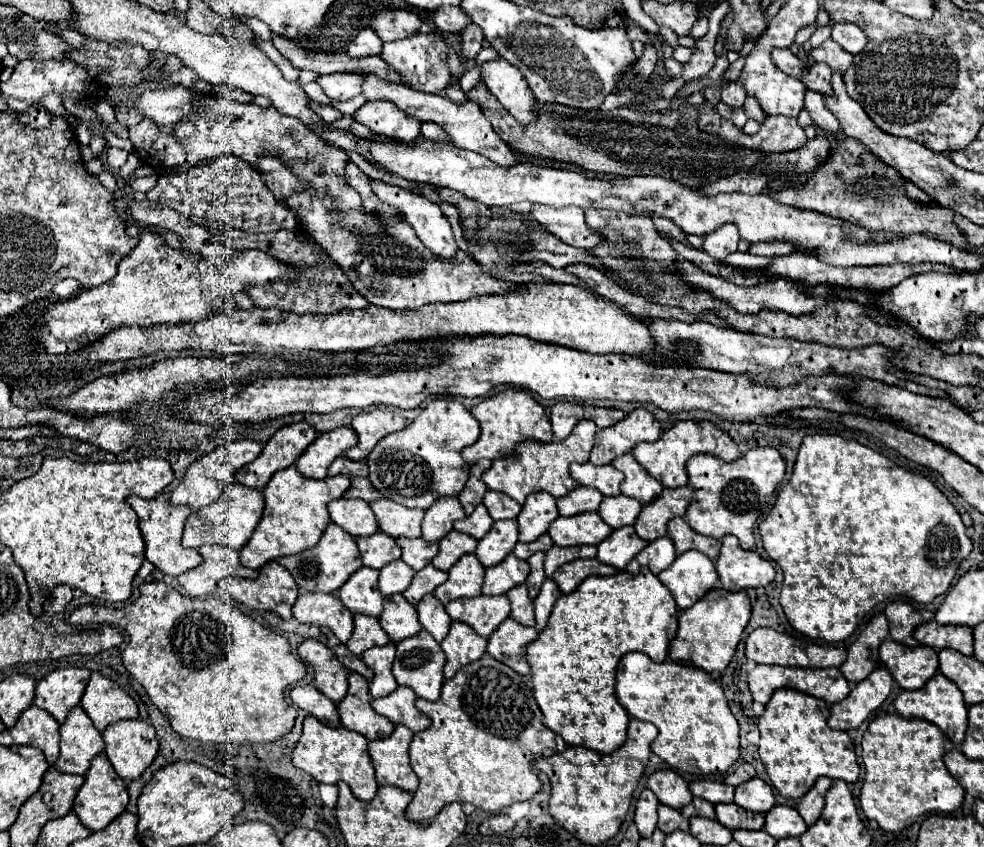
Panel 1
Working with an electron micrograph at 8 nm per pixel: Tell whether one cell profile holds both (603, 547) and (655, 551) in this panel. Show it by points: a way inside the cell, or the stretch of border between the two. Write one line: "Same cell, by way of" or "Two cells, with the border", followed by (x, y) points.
Two cells, with the border (625, 571), (626, 566), (630, 563), (630, 560), (632, 560), (632, 558), (634, 558), (636, 554), (639, 554), (649, 543)

